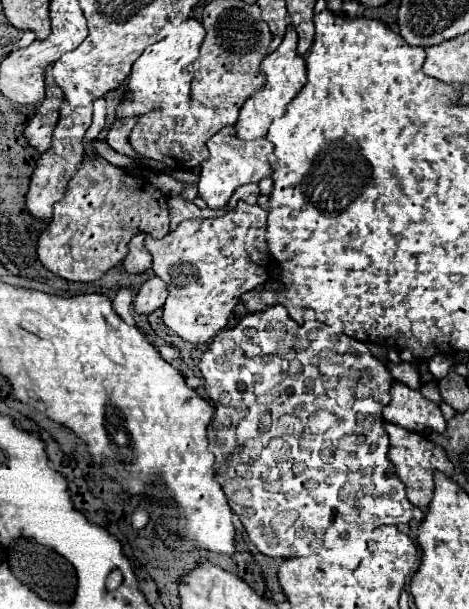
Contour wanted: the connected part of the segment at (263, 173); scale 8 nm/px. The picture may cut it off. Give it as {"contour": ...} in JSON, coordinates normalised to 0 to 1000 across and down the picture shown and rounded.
{"contour":[[[499,207],[473,210],[465,220],[456,220],[443,230],[443,250],[448,259],[431,269],[431,286],[426,286],[426,299],[422,299],[422,322],[456,345],[478,342],[495,322],[495,315],[516,305],[516,302],[533,302],[533,299],[554,299],[559,292],[580,286],[580,273],[576,273],[576,250],[580,250],[580,236],[567,227],[550,227],[537,233],[512,230],[499,220]]]}

